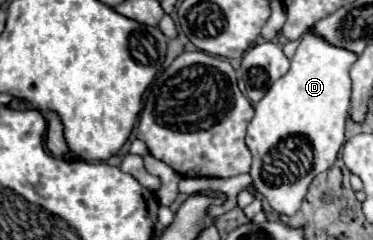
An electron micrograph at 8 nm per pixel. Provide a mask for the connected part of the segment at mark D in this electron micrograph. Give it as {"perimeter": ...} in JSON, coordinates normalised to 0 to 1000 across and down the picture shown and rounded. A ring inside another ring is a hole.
{"perimeter":[[[818,133],[775,300],[684,433],[684,483],[657,575],[678,650],[668,725],[684,800],[748,892],[786,900],[802,875],[834,750],[898,683],[925,600],[925,500],[941,450],[936,292],[952,250],[957,233],[946,217],[893,200],[855,150]],[[786,575],[807,600],[780,600]]]}

